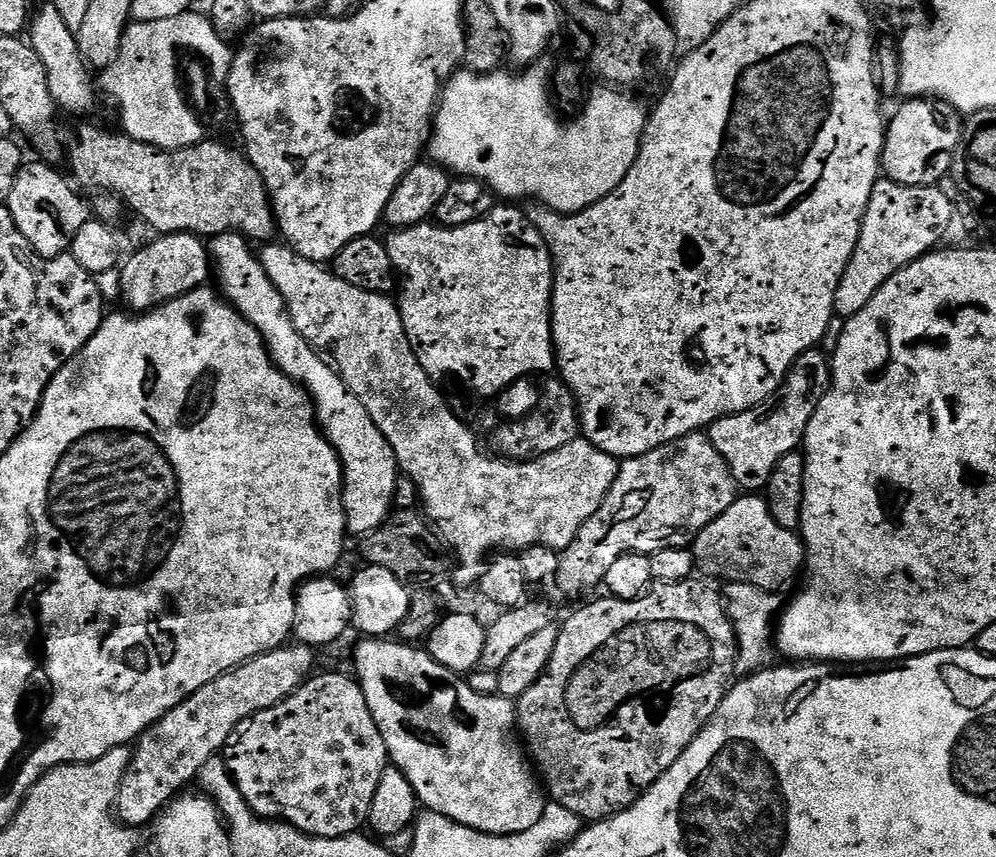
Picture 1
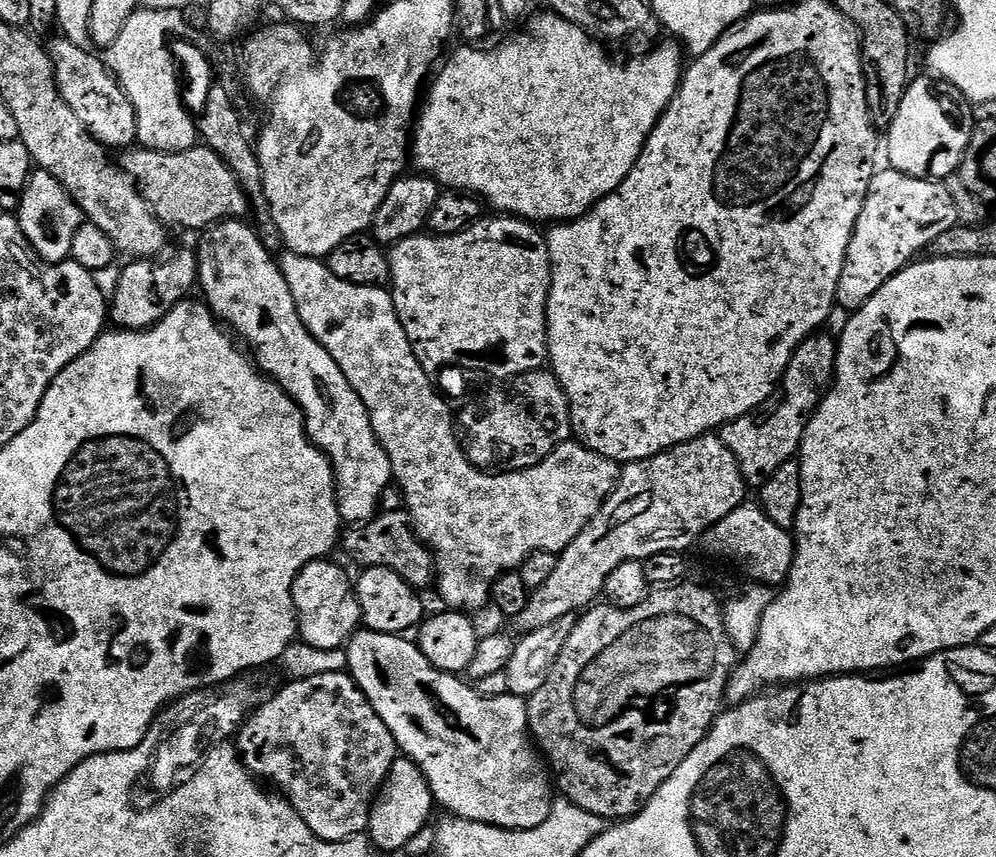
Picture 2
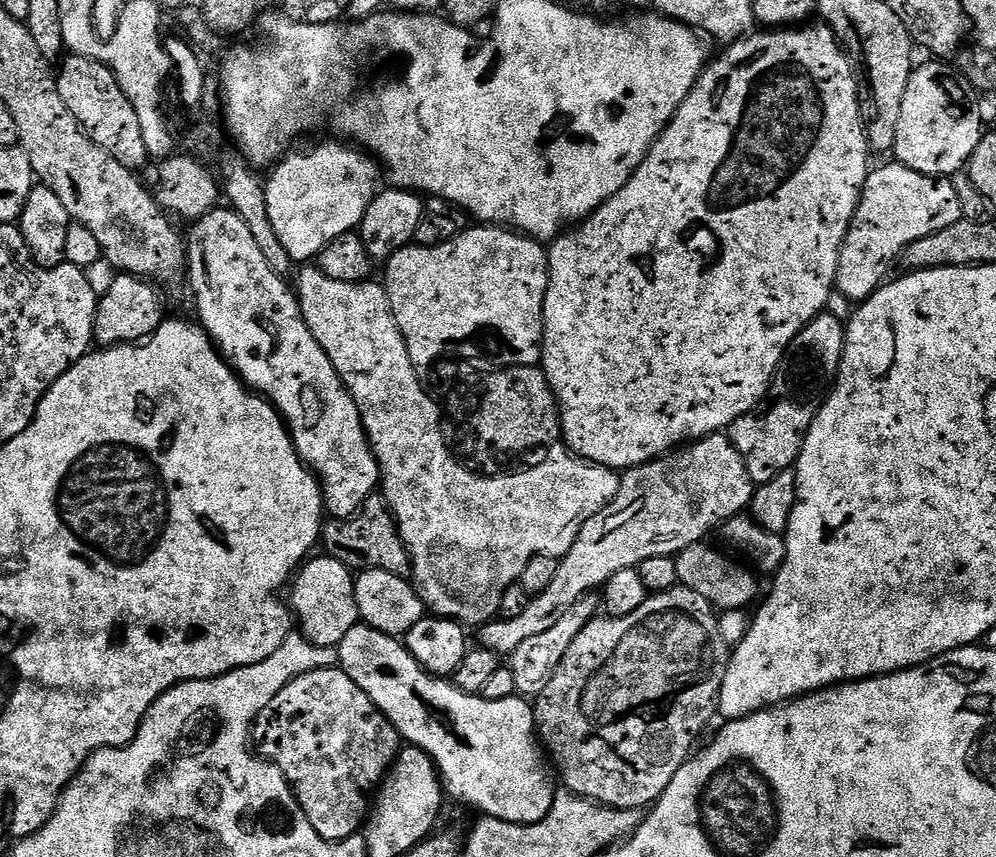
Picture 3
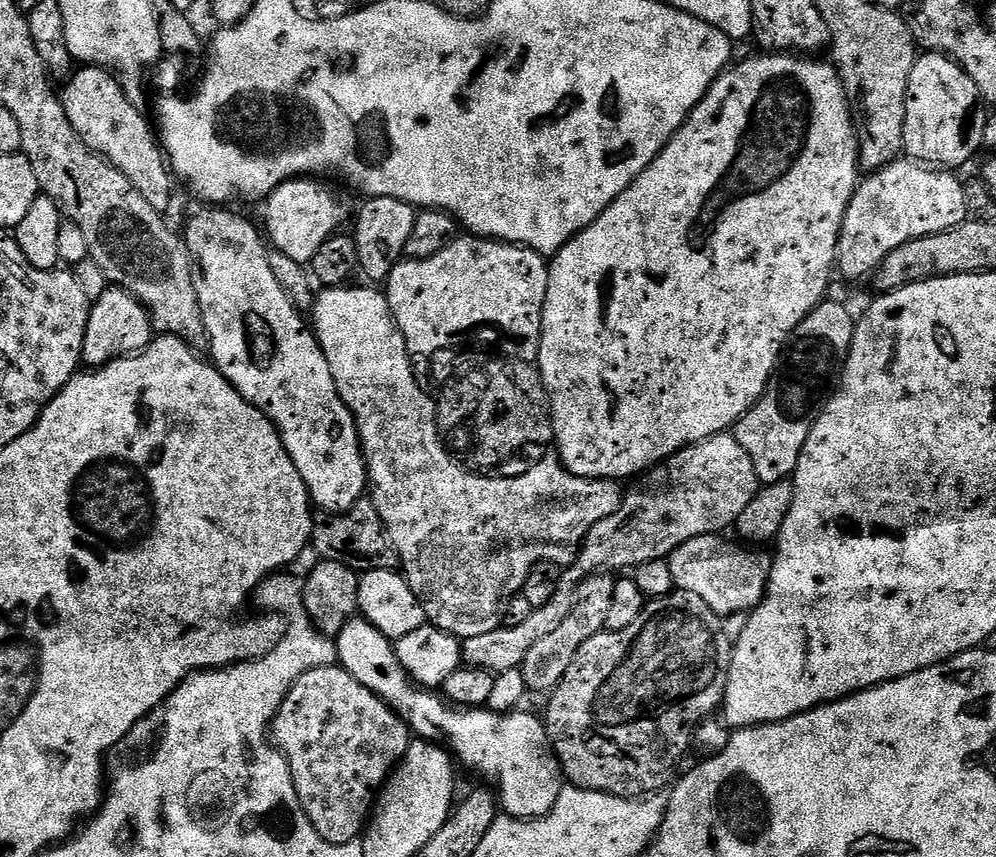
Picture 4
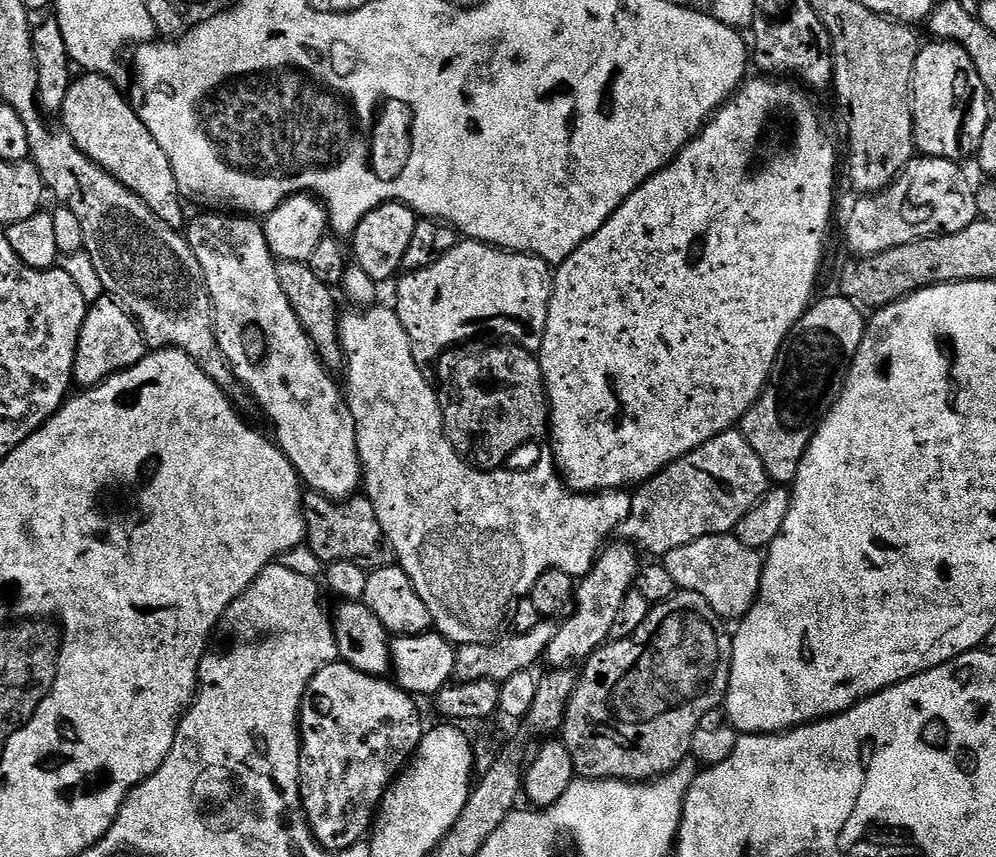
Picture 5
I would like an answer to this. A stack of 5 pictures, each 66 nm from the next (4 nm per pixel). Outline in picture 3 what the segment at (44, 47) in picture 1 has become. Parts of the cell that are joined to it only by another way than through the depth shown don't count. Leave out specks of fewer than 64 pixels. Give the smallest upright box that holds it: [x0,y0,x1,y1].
[56,54,149,170]

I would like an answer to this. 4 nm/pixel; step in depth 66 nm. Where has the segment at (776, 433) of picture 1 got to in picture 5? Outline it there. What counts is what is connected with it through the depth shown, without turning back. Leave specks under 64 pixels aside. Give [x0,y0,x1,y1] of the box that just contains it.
[738,294,866,486]

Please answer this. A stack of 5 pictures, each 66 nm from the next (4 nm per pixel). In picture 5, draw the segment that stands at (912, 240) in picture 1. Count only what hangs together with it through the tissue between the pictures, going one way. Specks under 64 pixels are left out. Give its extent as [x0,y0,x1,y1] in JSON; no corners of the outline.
[844,155,978,258]

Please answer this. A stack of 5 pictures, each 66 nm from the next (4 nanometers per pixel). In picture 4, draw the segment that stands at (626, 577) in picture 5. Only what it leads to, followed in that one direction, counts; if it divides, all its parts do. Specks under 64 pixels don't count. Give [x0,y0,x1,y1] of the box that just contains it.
[519,575,616,693]

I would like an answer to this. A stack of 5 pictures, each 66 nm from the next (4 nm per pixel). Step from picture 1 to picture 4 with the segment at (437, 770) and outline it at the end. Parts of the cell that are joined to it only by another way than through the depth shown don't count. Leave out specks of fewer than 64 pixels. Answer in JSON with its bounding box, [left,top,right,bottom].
[335,619,566,820]

